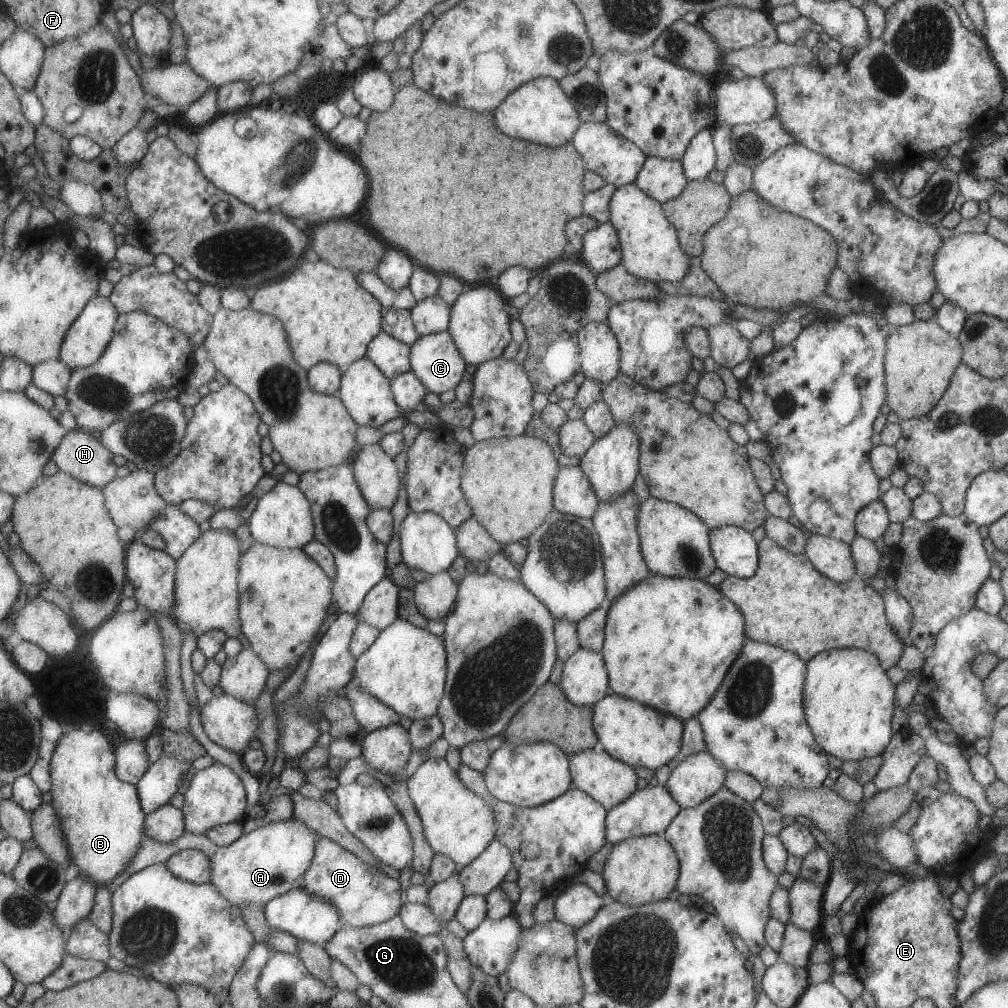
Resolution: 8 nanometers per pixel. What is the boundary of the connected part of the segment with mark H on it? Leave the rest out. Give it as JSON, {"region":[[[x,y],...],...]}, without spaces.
{"region":[[[77,428],[67,433],[52,459],[61,471],[102,489],[117,478],[115,455],[99,435]]]}

